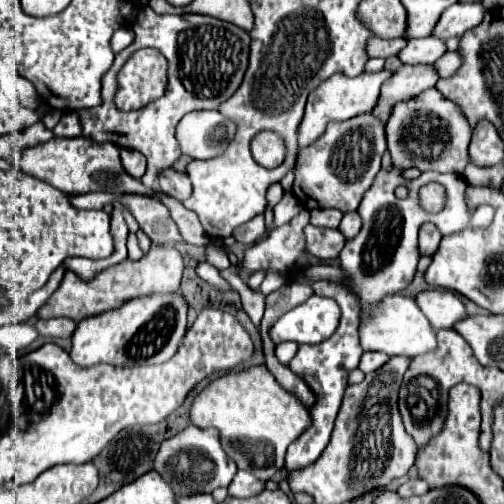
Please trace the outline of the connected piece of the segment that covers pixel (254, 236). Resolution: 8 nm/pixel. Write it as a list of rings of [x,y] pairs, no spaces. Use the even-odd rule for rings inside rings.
[[[258,214],[254,216],[250,222],[238,226],[238,230],[234,230],[232,234],[238,242],[246,244],[246,246],[252,246],[254,242],[262,240],[266,236],[266,226],[264,226],[264,214]]]

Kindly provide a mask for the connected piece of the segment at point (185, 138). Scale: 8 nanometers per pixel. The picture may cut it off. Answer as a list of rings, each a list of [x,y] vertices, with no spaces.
[[[198,110],[186,114],[176,126],[180,150],[190,158],[214,158],[226,150],[236,126],[218,110]]]

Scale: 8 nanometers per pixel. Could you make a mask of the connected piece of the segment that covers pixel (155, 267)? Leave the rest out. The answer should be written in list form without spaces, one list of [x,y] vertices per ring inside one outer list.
[[[150,246],[150,252],[144,254],[140,260],[124,260],[118,266],[110,266],[102,270],[94,280],[82,280],[72,270],[66,270],[58,290],[50,296],[50,302],[38,310],[38,318],[70,318],[80,322],[82,318],[96,316],[100,312],[118,308],[128,298],[138,298],[152,292],[178,292],[180,278],[182,278],[182,256],[174,246]]]

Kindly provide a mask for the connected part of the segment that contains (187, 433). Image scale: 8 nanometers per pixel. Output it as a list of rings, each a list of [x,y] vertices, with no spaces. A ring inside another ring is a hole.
[[[186,426],[186,430],[180,430],[174,434],[174,438],[160,444],[160,450],[154,458],[154,470],[170,482],[170,488],[174,490],[176,498],[190,496],[190,494],[210,494],[212,490],[220,486],[228,486],[236,474],[236,464],[224,454],[218,438],[218,430],[214,428],[196,428]]]

